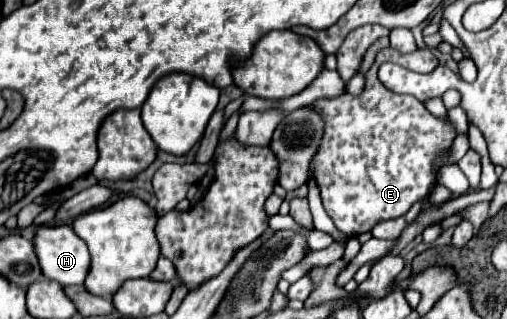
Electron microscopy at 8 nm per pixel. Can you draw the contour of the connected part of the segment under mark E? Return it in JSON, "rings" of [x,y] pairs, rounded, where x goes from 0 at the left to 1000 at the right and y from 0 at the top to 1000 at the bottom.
{"rings":[[[759,150],[744,169],[736,207],[720,232],[724,263],[720,263],[720,282],[712,301],[677,295],[657,313],[617,320],[621,339],[637,357],[641,420],[637,420],[629,476],[613,508],[613,533],[621,539],[625,577],[633,589],[633,621],[637,621],[637,646],[641,646],[645,671],[653,677],[661,708],[684,740],[728,727],[751,690],[795,677],[811,652],[815,633],[830,627],[854,577],[850,508],[854,508],[858,483],[870,470],[882,470],[897,433],[897,408],[886,389],[886,376],[874,382],[874,376],[858,370],[838,339],[838,326],[826,320],[819,301],[771,288],[744,251],[744,219],[759,194],[775,194],[775,201],[787,201],[795,213],[807,213],[807,219],[830,226],[830,232],[850,226],[866,201],[862,182],[846,157],[819,157],[811,169],[787,169],[775,150]]]}

